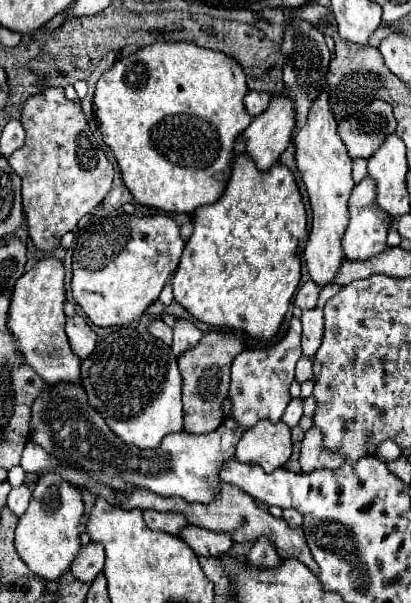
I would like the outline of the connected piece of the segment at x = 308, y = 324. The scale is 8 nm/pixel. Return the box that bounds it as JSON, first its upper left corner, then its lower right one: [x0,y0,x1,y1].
[302,308,324,358]

